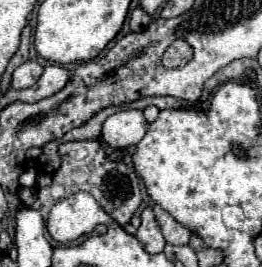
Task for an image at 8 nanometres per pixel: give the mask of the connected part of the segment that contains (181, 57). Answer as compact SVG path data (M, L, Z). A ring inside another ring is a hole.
M177 39L164 52L162 64L166 68L182 68L192 57L190 45L184 39Z

